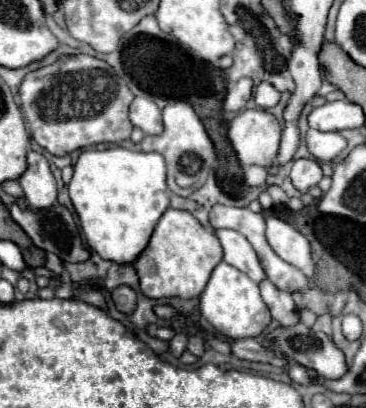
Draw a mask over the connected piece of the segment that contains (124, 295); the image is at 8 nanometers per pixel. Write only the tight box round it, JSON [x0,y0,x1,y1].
[111,286,136,314]

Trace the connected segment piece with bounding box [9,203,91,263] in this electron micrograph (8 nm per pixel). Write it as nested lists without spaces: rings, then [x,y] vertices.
[[[13,203],[13,205],[9,205],[9,213],[11,213],[13,221],[29,235],[29,239],[33,241],[35,247],[39,247],[47,253],[55,253],[57,257],[61,257],[63,263],[83,263],[89,259],[91,253],[85,249],[83,241],[79,239],[79,231],[77,231],[77,225],[75,225],[71,213],[65,207],[61,207],[59,203],[45,211],[21,209],[17,203]]]

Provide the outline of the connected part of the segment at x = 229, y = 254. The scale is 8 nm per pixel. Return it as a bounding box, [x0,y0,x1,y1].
[213,229,265,281]

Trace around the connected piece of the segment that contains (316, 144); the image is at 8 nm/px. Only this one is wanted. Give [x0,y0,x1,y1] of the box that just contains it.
[303,129,347,163]

